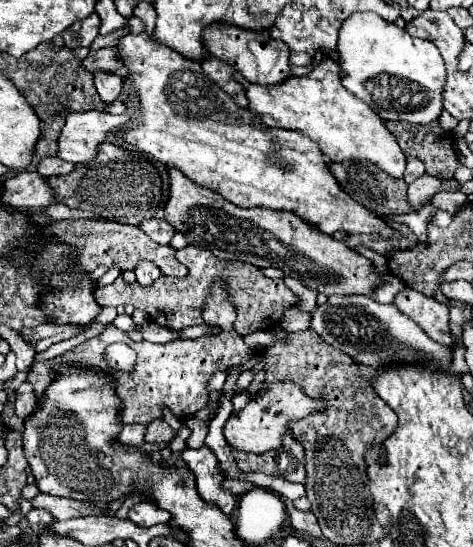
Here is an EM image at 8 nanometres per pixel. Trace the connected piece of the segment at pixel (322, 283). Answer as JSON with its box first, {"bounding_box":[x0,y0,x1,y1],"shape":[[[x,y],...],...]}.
{"bounding_box":[165,168,381,296],"shape":[[[167,168],[169,198],[165,202],[165,220],[175,232],[187,238],[195,248],[207,248],[217,258],[249,262],[261,268],[279,268],[287,276],[297,278],[303,286],[321,294],[353,296],[369,294],[379,284],[381,276],[373,272],[367,258],[347,248],[343,242],[323,234],[319,226],[299,218],[293,210],[267,210],[267,208],[241,208],[227,202],[221,194],[197,186],[181,170]]]}

